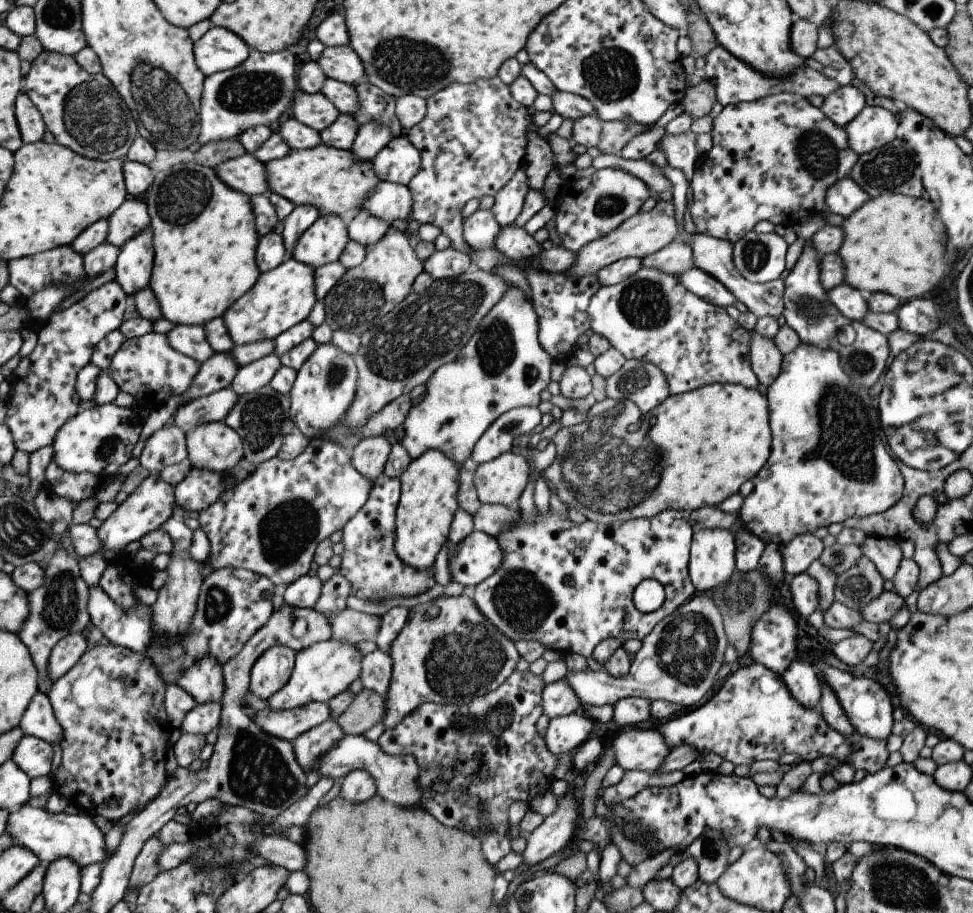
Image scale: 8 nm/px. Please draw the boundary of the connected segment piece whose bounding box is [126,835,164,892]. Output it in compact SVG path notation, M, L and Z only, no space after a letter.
M155 835L150 836L142 844L141 850L135 857L126 889L130 886L136 886L139 892L144 884L151 882L157 876L160 871L158 858L163 849L164 845L159 842Z

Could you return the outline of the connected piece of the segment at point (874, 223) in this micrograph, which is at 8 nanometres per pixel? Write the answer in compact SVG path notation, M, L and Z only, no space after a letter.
M905 194L871 198L843 222L843 242L839 247L844 266L843 283L865 294L887 293L901 302L923 297L951 270L945 264L943 238L945 230L929 200Z

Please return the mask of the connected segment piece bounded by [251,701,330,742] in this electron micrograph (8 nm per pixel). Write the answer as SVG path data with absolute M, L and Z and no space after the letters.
M313 701L295 709L274 711L267 707L251 714L257 726L269 736L291 742L302 732L330 718L325 703Z

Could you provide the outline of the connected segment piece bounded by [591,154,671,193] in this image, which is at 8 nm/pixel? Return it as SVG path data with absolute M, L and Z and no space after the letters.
M614 154L599 155L592 160L591 165L596 169L611 167L612 169L624 171L643 181L647 188L649 187L657 193L663 192L664 190L671 191L671 183L663 176L661 170L655 164L644 159L634 161L621 158Z

